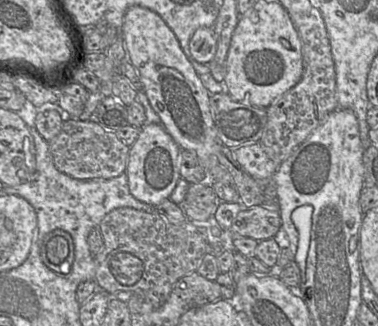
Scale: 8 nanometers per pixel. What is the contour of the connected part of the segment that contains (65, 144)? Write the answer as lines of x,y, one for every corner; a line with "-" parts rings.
69,118
63,122
58,135
49,141
55,167
79,180
110,179
126,172
130,148
118,139
115,132
104,129
95,120

